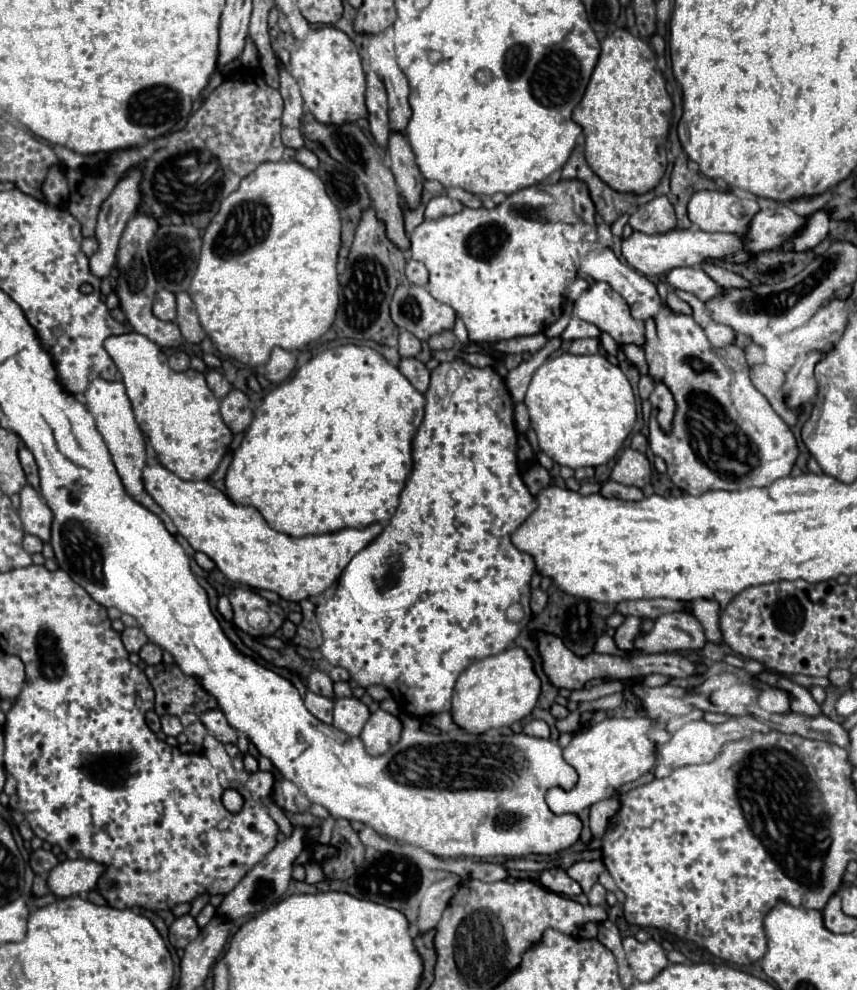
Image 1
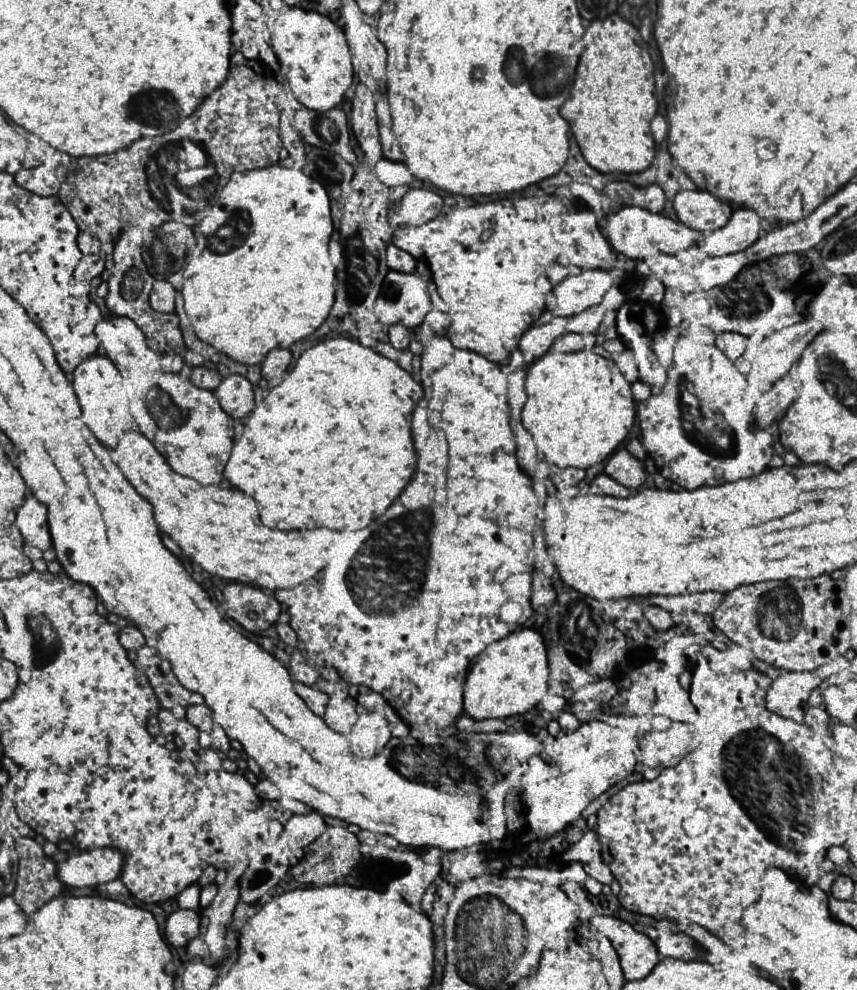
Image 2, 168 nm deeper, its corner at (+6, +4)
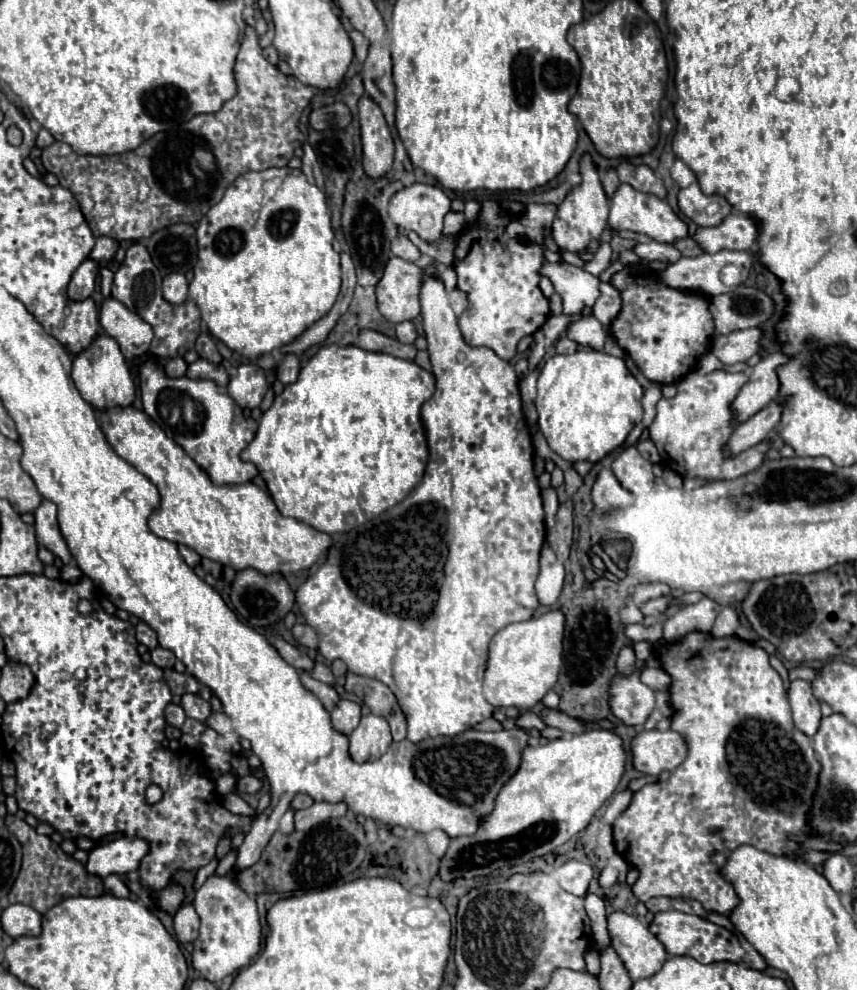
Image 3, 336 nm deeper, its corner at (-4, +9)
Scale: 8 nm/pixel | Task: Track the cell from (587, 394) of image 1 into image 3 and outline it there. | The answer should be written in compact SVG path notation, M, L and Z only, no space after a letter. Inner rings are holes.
M593 349L573 355L553 355L537 379L539 429L549 447L565 461L601 461L623 445L629 431L641 421L643 387L629 373L623 359Z

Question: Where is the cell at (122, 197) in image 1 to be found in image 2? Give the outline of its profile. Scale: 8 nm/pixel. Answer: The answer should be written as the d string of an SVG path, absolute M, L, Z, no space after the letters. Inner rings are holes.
M95 252L95 254L85 254L81 258L81 262L77 264L77 270L75 270L75 278L77 280L91 280L95 276L99 276L105 268L105 260L103 260L103 254L101 252Z

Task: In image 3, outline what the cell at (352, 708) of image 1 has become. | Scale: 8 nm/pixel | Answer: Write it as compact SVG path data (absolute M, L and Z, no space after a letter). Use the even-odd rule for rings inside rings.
M339 701L337 709L331 713L331 725L335 731L343 735L351 735L353 729L359 725L361 719L361 707L353 701Z

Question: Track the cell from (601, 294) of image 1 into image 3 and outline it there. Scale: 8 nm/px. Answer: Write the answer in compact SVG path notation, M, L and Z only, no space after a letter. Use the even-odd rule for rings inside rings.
M543 261L539 273L547 277L561 295L565 315L579 313L583 307L593 307L599 297L599 279L581 267L569 265L565 261Z

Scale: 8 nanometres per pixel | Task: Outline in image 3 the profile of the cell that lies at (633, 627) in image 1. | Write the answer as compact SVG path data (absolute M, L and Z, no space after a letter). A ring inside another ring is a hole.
M641 583L633 591L633 601L635 601L635 605L643 605L649 599L657 599L657 597L663 597L669 593L671 593L671 589L665 583Z

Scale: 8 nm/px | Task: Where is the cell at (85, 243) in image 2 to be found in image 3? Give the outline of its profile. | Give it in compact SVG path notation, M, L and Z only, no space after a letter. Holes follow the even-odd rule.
M97 237L97 243L95 243L95 247L93 247L89 257L93 261L97 261L97 263L109 261L109 259L113 259L117 247L119 247L119 243L115 239L111 239L111 237Z

